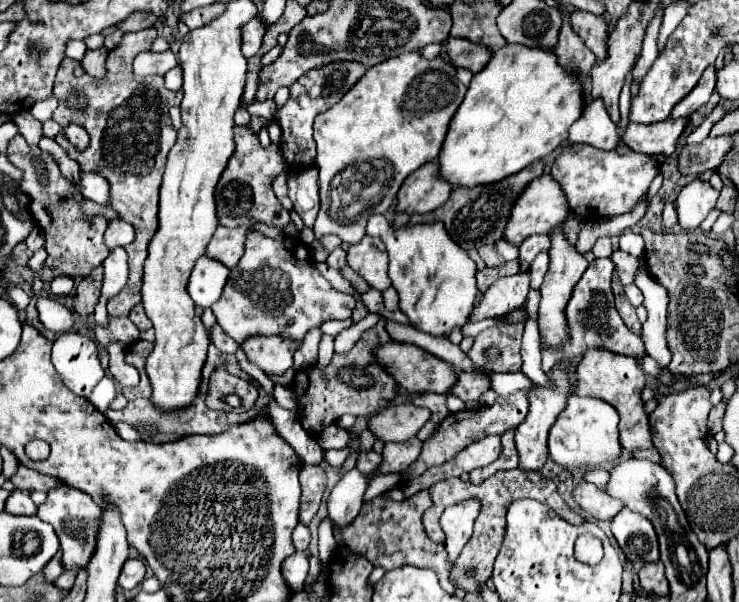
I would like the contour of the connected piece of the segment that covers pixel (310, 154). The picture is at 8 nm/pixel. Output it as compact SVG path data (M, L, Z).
M332 61L324 67L310 69L306 75L302 75L292 87L290 97L286 105L278 111L278 123L282 127L282 139L280 139L280 151L290 165L288 169L294 171L304 165L312 165L316 159L316 145L312 139L312 125L318 113L330 109L334 103L338 103L346 91L366 73L366 67L356 61Z

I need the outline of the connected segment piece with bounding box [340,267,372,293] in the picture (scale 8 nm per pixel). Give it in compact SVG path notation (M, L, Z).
M350 267L342 269L340 273L342 273L342 275L344 275L344 277L346 277L346 279L348 279L348 281L350 281L358 291L360 291L360 293L366 293L366 291L370 291L370 289L372 289L372 287L370 287L368 283L364 283L364 281L362 281L362 279L360 279L360 277L350 269Z

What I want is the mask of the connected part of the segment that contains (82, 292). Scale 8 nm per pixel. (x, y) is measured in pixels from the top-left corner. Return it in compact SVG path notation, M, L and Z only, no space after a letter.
M96 267L86 279L78 283L72 301L72 311L82 317L94 315L94 307L100 301L100 291L102 291L102 267Z

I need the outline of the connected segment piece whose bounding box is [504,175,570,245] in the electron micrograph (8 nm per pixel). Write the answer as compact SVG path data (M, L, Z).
M542 175L538 179L534 179L534 183L530 183L530 187L526 187L522 199L518 199L518 203L514 205L510 223L506 225L506 237L510 243L520 245L528 235L534 233L552 233L560 223L566 221L570 213L570 205L568 199L560 187L560 183L552 177L552 175Z

